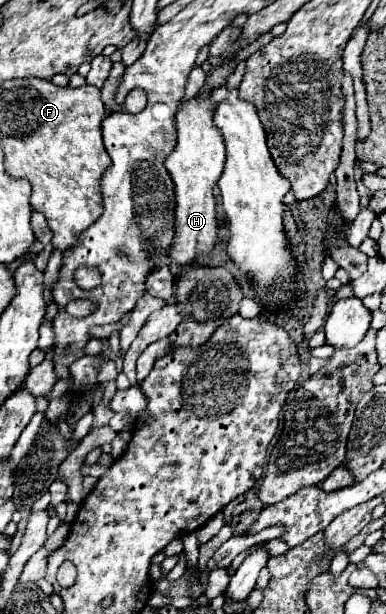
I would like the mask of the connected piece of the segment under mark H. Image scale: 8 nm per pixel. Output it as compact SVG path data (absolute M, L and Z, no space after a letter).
M211 95L207 99L191 99L177 111L177 147L165 159L165 167L175 183L175 237L169 257L177 265L191 265L209 255L217 243L217 195L215 187L223 173L225 145L219 129L213 125Z

